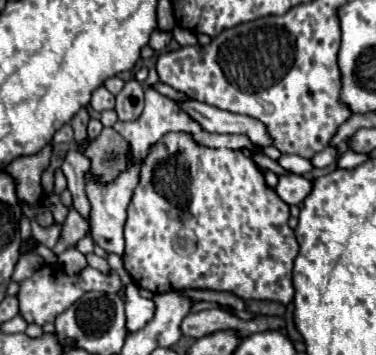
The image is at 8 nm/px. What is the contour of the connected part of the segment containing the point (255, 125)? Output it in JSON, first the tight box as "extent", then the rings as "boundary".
{"extent":[178,99,272,147],"boundary":[[[186,99],[178,105],[192,121],[196,121],[208,133],[242,133],[256,147],[272,145],[272,139],[268,137],[264,123],[260,123],[258,119],[252,119],[248,115],[236,115],[230,111],[220,111],[218,107],[200,103],[196,99]]]}

